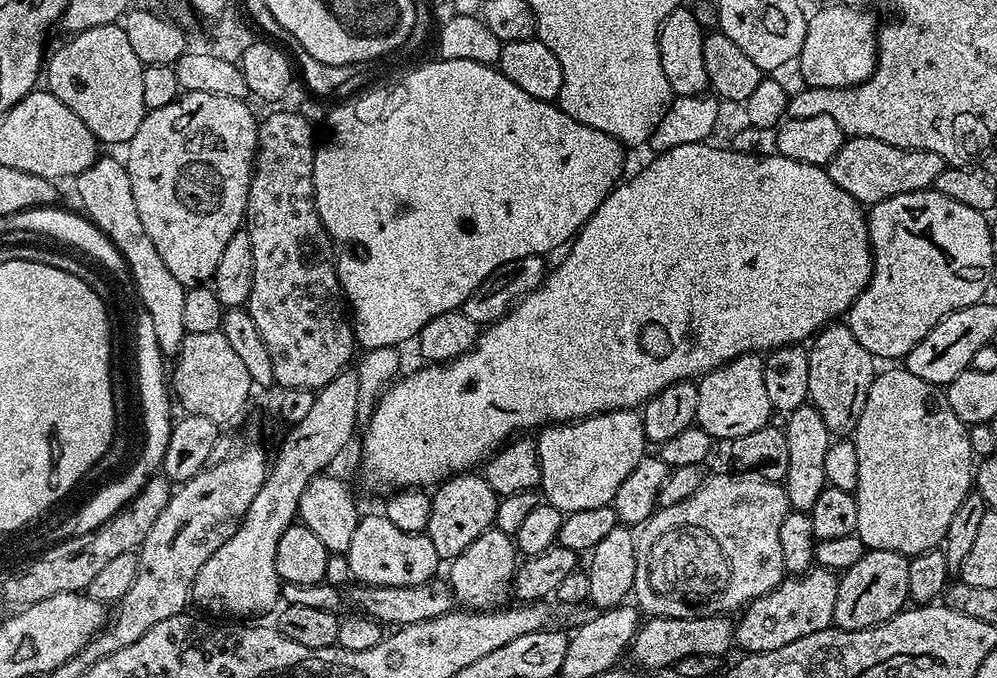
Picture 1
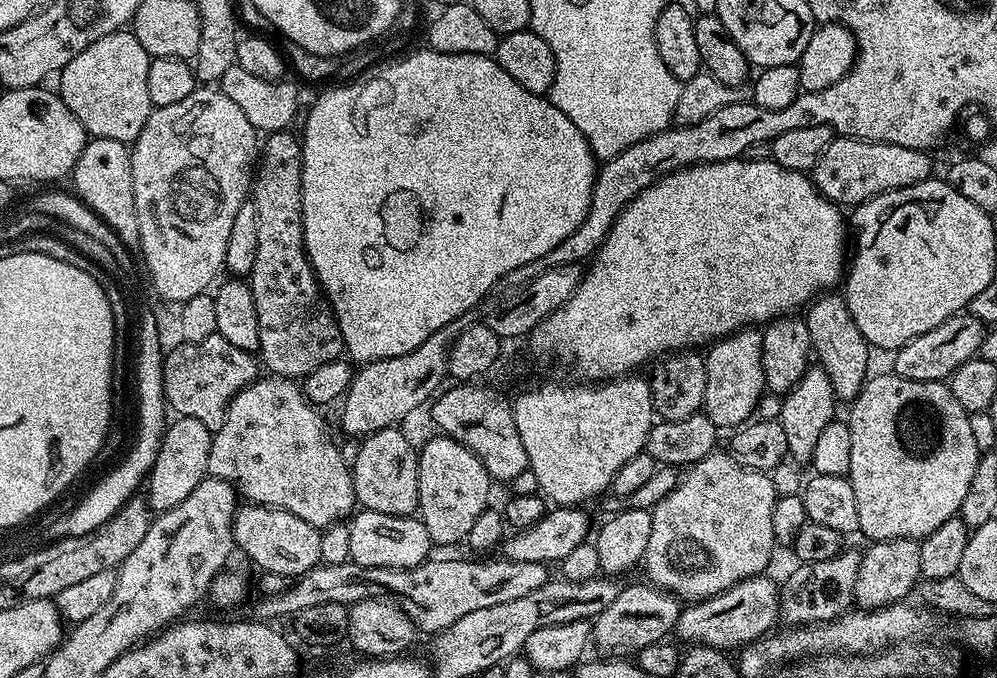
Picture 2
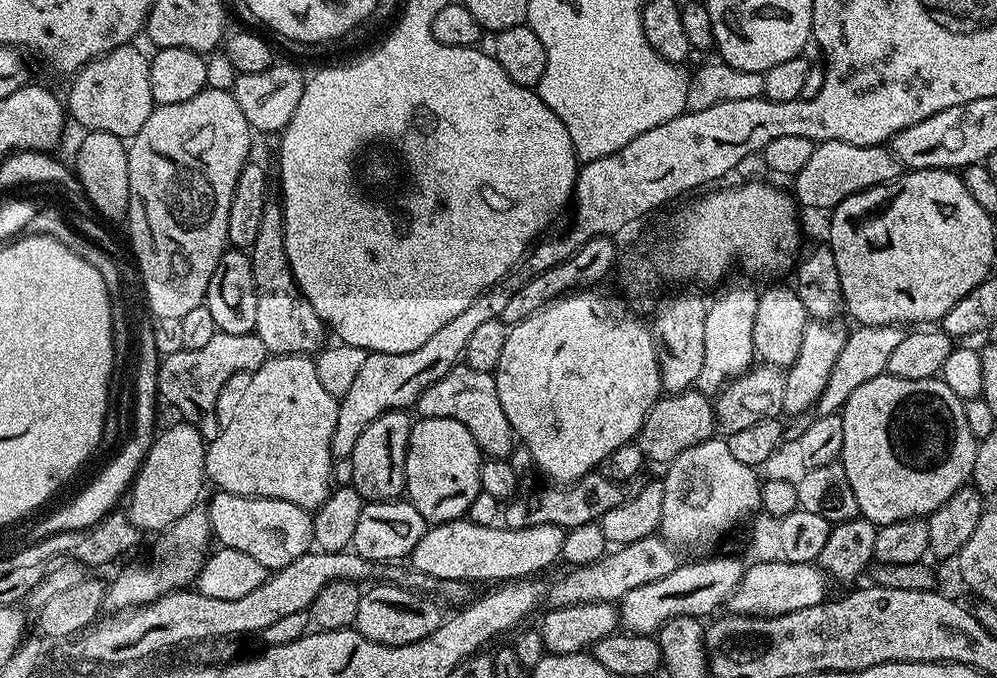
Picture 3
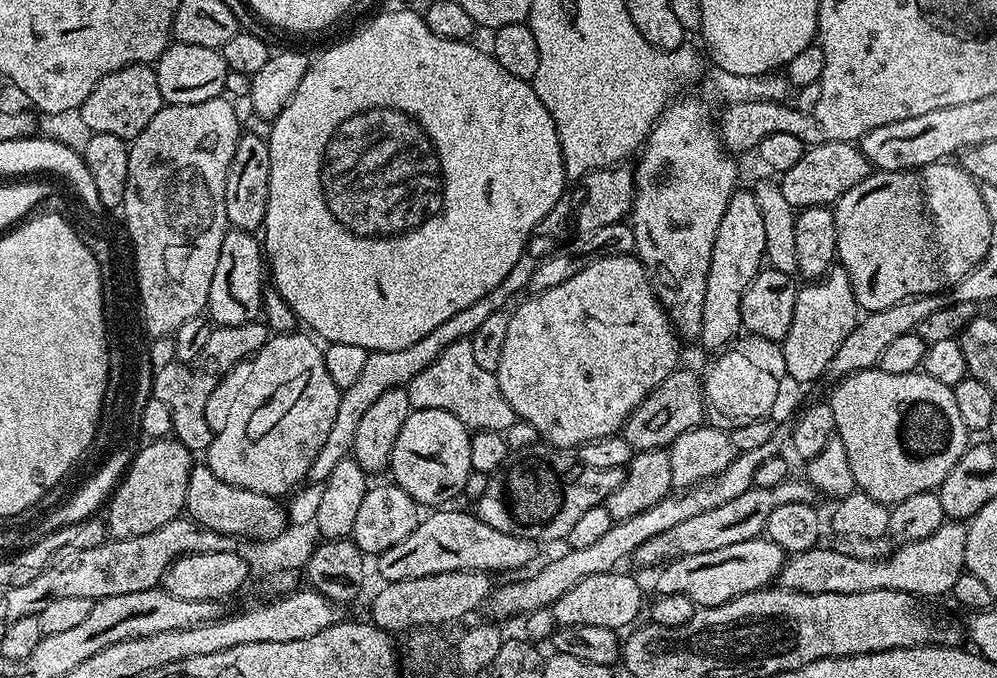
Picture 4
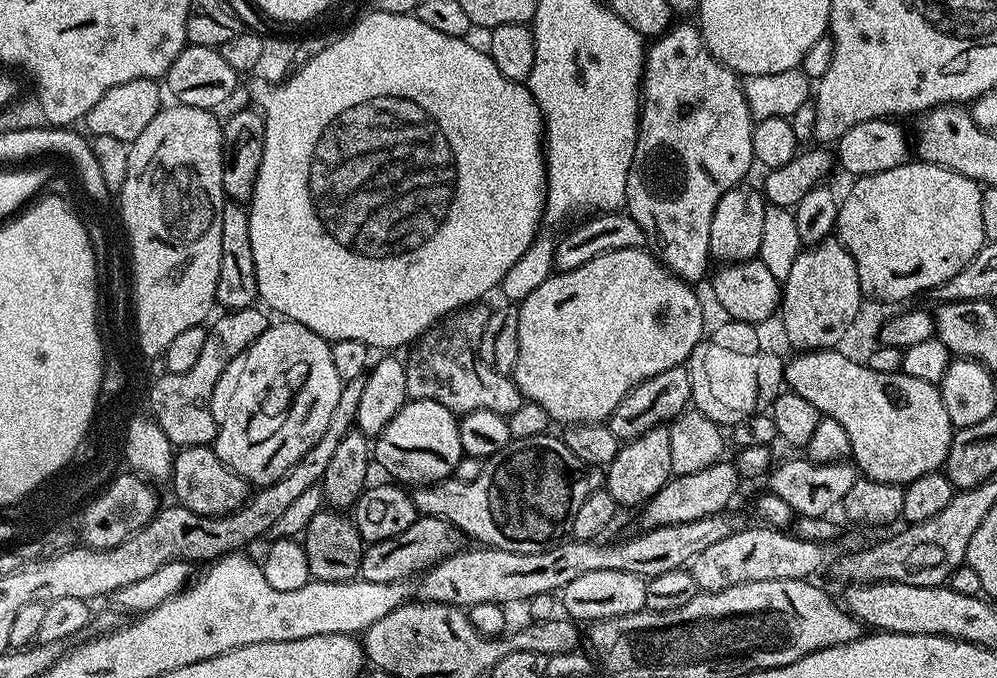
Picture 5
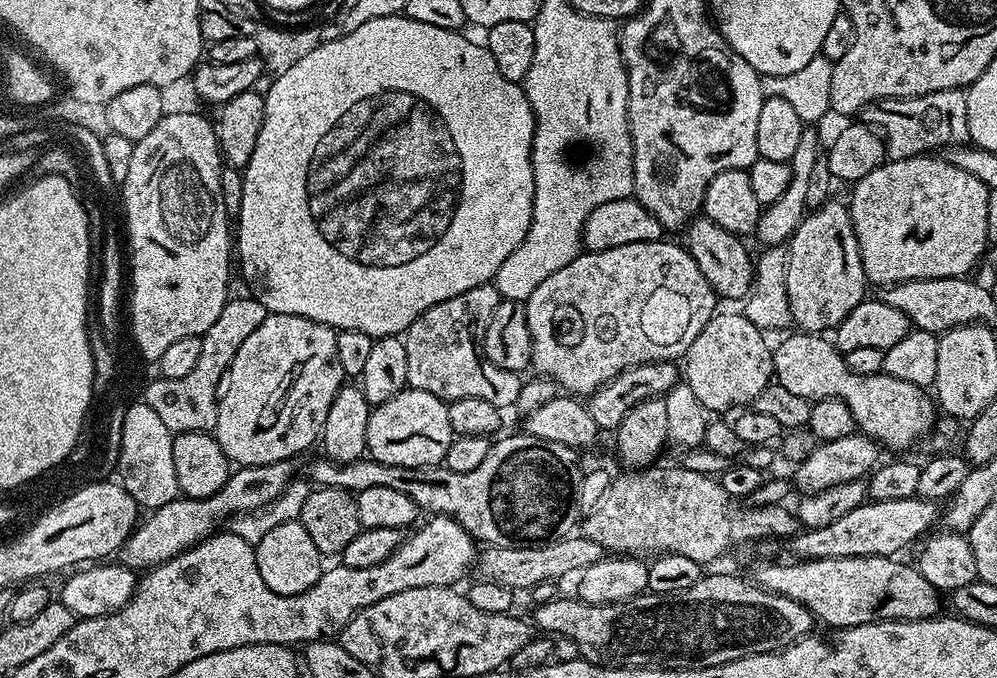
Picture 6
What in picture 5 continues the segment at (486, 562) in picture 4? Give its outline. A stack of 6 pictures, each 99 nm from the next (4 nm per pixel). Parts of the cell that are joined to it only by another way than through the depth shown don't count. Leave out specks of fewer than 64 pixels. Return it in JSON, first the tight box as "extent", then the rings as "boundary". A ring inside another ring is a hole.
{"extent":[359,516,454,584],"boundary":[[[420,516],[410,527],[402,530],[402,534],[365,547],[360,563],[359,579],[383,584],[399,580],[407,581],[408,576],[414,575],[415,572],[423,573],[444,557],[451,556],[454,552],[452,536],[454,537],[454,529],[445,520],[433,516]]]}

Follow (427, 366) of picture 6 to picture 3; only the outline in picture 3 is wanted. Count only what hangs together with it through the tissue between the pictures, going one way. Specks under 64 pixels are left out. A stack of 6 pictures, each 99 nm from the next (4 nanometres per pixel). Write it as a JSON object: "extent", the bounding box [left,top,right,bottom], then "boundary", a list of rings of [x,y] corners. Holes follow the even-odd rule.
{"extent":[414,362,514,457],"boundary":[[[461,362],[450,370],[450,374],[430,385],[416,400],[414,408],[423,418],[454,418],[462,422],[462,426],[474,434],[474,442],[485,457],[511,457],[514,433],[510,422],[506,422],[502,402],[498,402],[498,386],[493,373],[474,370],[469,364]]]}

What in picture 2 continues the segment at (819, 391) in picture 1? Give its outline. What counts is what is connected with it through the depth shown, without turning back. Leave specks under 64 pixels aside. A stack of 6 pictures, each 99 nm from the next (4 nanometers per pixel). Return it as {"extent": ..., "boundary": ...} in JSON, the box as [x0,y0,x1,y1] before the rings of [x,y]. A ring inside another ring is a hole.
{"extent":[803,294,870,401],"boundary":[[[820,294],[811,304],[807,305],[807,312],[808,316],[803,317],[803,322],[810,330],[815,363],[827,374],[837,401],[855,400],[856,395],[864,386],[864,381],[870,376],[870,371],[868,372],[870,345],[864,339],[862,330],[858,330],[847,302],[840,294]]]}

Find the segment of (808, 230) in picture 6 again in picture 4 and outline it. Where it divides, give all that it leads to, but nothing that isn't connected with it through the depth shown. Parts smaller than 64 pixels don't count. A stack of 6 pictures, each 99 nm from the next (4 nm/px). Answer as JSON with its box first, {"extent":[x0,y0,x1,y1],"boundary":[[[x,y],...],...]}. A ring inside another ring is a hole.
{"extent":[782,266,858,384],"boundary":[[[833,266],[823,280],[805,283],[797,291],[794,318],[782,342],[787,379],[808,384],[820,375],[823,377],[842,342],[846,342],[846,338],[855,330],[858,323],[856,312],[858,313],[858,305],[854,290],[844,268]]]}

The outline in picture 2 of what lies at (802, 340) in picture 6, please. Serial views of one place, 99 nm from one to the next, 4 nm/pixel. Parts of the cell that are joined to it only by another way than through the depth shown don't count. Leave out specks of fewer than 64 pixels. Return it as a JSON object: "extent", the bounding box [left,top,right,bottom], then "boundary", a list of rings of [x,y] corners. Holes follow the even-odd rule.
{"extent":[846,374,981,541],"boundary":[[[895,374],[889,376],[876,376],[864,381],[863,388],[851,401],[852,413],[846,416],[846,423],[850,430],[850,470],[848,471],[848,481],[854,486],[854,499],[858,501],[858,522],[860,532],[868,535],[869,541],[877,540],[897,540],[898,538],[910,538],[911,540],[923,540],[942,522],[953,519],[959,513],[962,506],[962,498],[966,498],[966,490],[970,487],[970,481],[974,479],[974,470],[978,470],[978,462],[981,453],[978,445],[974,443],[974,434],[970,431],[969,412],[962,406],[958,406],[958,398],[949,390],[947,383],[939,380],[911,380],[902,378]]]}

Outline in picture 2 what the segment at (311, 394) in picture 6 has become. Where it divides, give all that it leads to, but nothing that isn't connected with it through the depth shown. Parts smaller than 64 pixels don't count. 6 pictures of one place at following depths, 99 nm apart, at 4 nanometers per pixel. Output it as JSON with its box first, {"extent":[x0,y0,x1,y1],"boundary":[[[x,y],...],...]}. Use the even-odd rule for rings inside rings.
{"extent":[208,374,357,529],"boundary":[[[268,374],[265,377],[243,388],[230,402],[226,422],[222,422],[212,438],[208,476],[230,482],[237,493],[253,505],[289,511],[316,529],[341,523],[357,507],[349,461],[346,456],[344,460],[339,446],[332,441],[320,417],[321,409],[304,397],[303,387],[282,376]]]}

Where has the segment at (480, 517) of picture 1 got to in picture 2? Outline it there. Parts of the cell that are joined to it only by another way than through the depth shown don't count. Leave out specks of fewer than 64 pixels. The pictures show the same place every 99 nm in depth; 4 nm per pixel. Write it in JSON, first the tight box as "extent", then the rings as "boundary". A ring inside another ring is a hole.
{"extent":[418,434,494,545],"boundary":[[[436,434],[418,452],[418,519],[426,526],[433,545],[467,541],[470,528],[478,516],[489,507],[488,491],[494,487],[486,466],[465,444],[447,434]]]}

